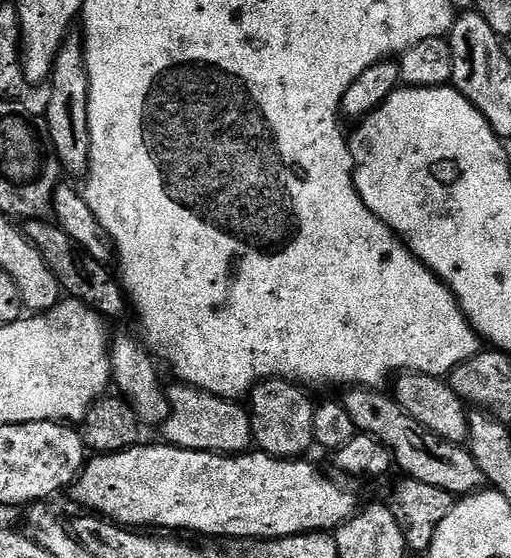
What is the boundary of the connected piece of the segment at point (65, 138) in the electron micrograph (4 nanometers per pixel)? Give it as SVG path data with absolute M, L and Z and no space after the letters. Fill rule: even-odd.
M81 33L66 35L56 52L54 70L48 79L50 99L46 102L44 117L52 136L58 162L67 175L85 175L90 169L90 129L88 128L88 68L86 47Z

